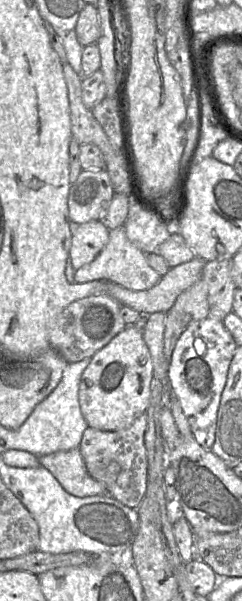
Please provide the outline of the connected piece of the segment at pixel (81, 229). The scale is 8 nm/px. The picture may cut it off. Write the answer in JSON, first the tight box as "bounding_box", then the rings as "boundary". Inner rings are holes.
{"bounding_box":[69,221,110,271],"boundary":[[[100,221],[79,224],[73,234],[69,256],[75,271],[91,263],[109,241],[110,230]]]}

